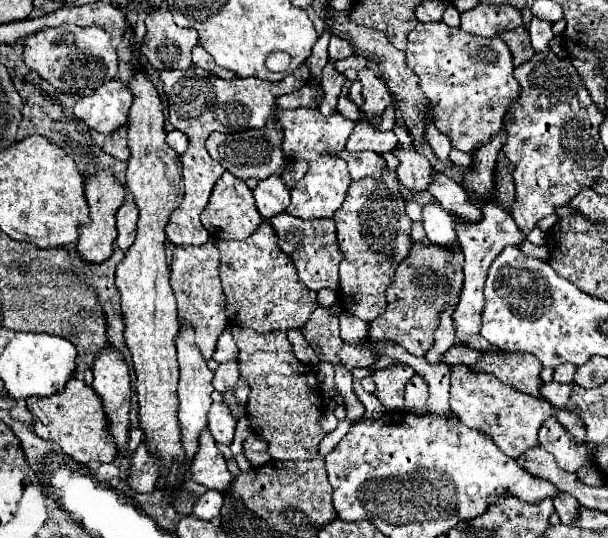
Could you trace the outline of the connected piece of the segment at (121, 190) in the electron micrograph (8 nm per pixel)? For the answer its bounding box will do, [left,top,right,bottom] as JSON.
[76,169,126,263]

